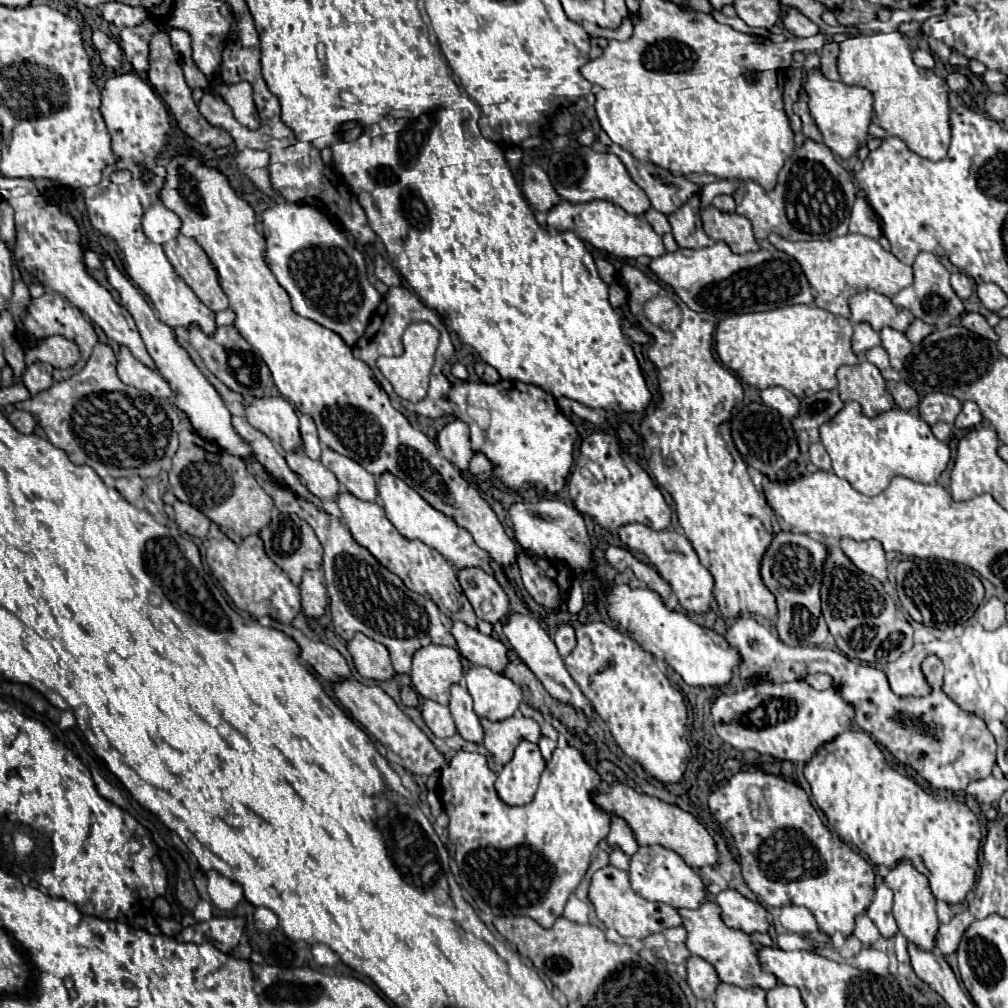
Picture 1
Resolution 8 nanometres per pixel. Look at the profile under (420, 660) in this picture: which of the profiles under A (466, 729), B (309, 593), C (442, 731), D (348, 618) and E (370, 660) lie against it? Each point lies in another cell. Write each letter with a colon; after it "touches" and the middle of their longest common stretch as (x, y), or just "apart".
A: touches (449, 691)
B: apart
C: touches (435, 701)
D: touches (422, 647)
E: apart

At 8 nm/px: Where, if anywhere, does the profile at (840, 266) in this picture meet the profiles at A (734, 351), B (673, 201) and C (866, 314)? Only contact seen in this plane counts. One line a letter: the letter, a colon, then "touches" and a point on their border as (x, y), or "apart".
A: touches (838, 314)
B: apart
C: touches (864, 291)

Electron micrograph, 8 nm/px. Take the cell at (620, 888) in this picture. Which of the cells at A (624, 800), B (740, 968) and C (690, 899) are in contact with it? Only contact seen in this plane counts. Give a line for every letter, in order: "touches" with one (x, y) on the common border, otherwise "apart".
A: apart
B: touches (679, 915)
C: touches (644, 897)

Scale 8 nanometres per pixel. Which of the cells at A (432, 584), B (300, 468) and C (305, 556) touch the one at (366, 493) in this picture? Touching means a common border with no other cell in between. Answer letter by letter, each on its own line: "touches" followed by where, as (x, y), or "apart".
A: touches (358, 497)
B: touches (333, 474)
C: apart

